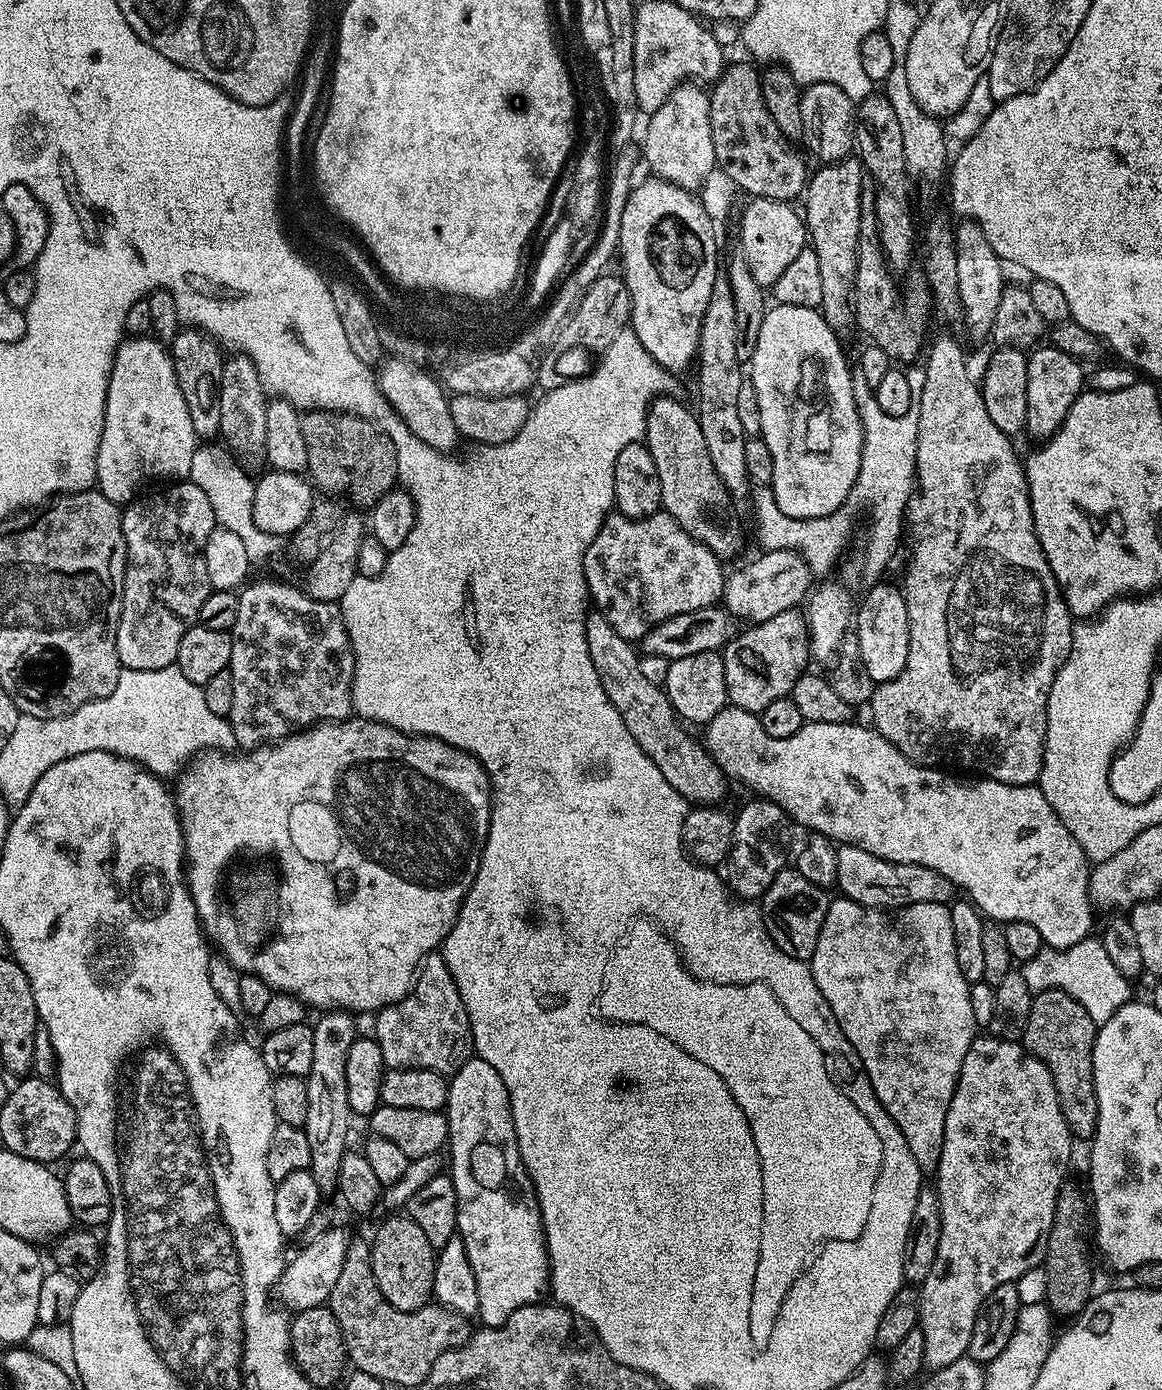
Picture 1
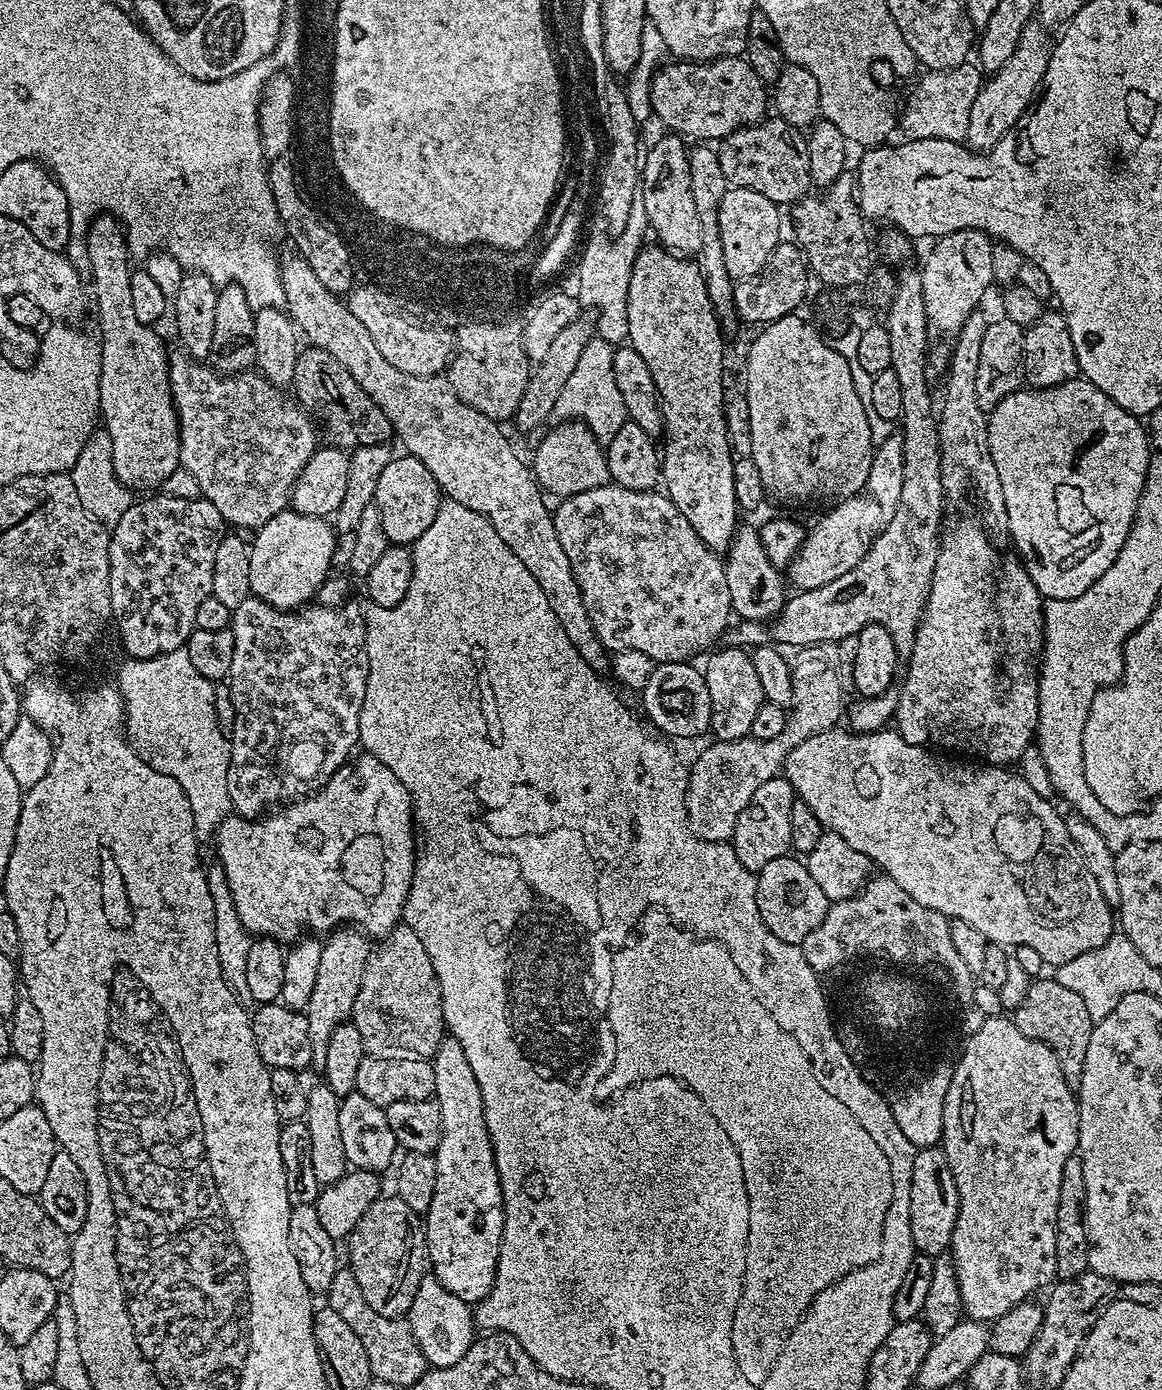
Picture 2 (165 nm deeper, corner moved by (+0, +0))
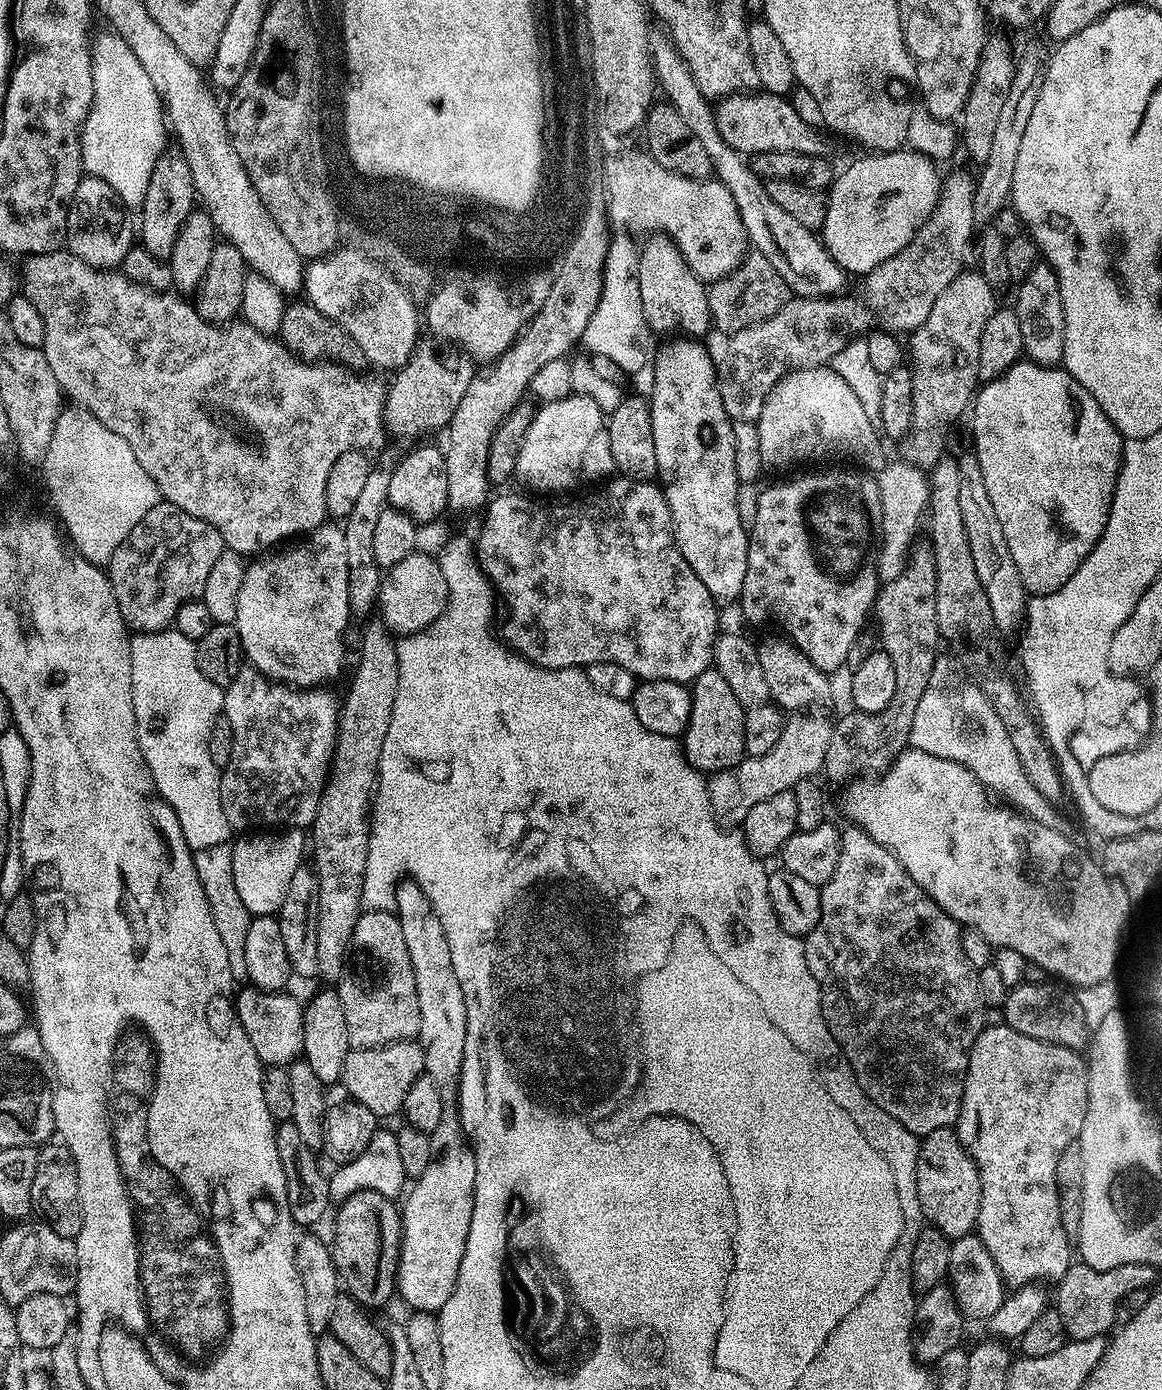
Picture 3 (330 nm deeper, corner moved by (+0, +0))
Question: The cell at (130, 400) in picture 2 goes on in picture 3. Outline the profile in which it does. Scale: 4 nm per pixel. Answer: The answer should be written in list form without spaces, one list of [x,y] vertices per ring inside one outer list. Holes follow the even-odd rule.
[[[81,175],[78,190],[74,190],[74,198],[68,207],[67,251],[95,268],[119,269],[128,251],[134,247],[134,224],[128,221],[128,216],[129,209],[124,207],[120,195],[105,180]]]

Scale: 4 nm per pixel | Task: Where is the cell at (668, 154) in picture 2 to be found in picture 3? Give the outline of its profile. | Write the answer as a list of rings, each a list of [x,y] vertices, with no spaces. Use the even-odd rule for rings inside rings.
[[[652,234],[647,237],[648,242],[639,249],[640,261],[638,262],[638,290],[642,293],[642,314],[646,318],[648,327],[653,333],[681,332],[684,338],[704,338],[708,328],[713,327],[710,314],[710,302],[708,301],[708,288],[705,281],[698,279],[694,270],[682,258],[678,246],[668,236]]]

